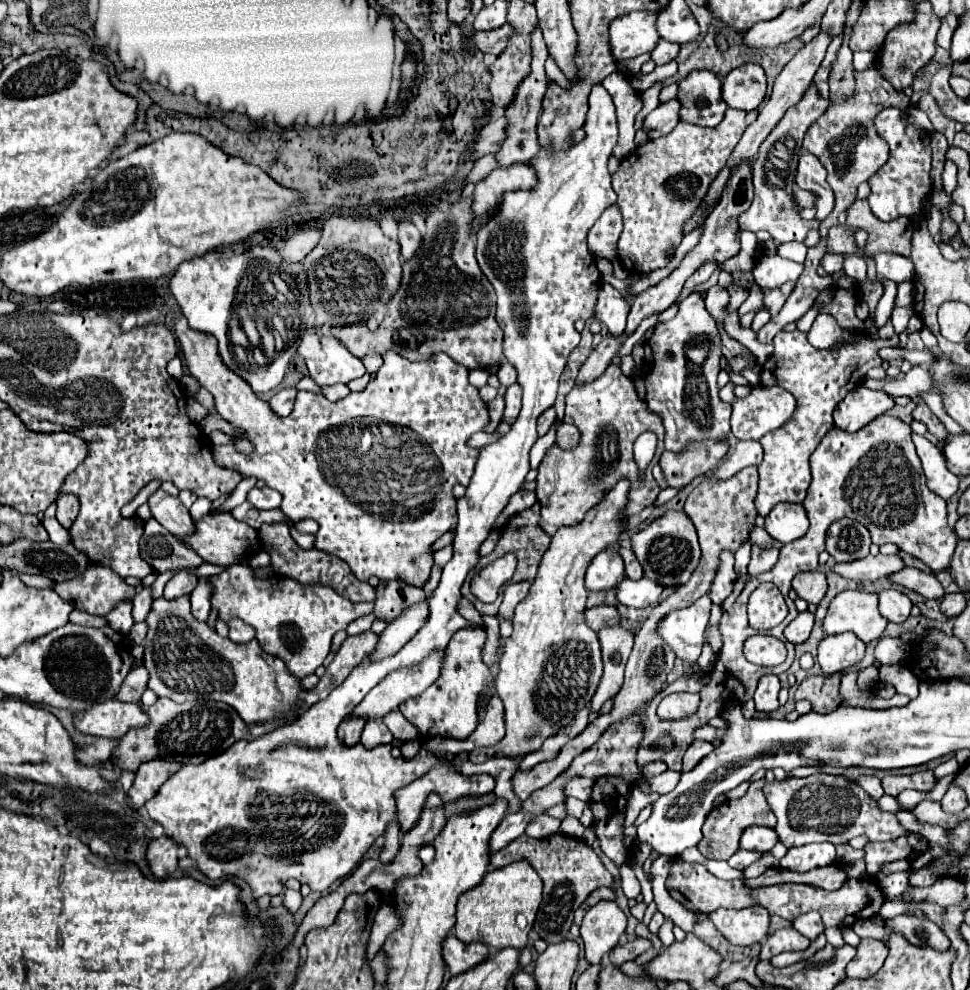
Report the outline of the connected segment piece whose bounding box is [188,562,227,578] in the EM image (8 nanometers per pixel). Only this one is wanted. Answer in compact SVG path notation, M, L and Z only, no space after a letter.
M204 562L198 568L189 569L188 572L196 575L198 578L200 577L210 577L212 575L216 575L224 571L227 567L221 567L218 565L213 565L211 563Z

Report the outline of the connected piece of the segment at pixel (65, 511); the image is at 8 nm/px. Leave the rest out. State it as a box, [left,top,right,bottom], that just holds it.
[55,493,79,529]

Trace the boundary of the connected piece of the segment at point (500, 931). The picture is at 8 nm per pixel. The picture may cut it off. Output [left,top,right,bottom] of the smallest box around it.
[455,859,543,949]

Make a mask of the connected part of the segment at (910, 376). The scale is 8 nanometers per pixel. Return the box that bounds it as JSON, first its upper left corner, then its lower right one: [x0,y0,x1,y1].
[863,365,937,397]

